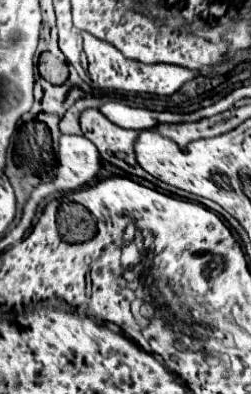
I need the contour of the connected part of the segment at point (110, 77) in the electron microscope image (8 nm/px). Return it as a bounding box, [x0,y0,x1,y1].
[83,32,191,96]

